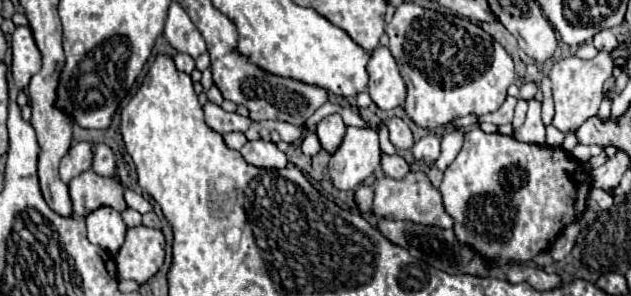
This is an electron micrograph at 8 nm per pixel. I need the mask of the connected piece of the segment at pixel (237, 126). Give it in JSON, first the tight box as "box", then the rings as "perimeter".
{"box":[204,102,250,134],"perimeter":[[[208,102],[204,106],[204,116],[206,116],[206,124],[216,130],[218,134],[226,134],[226,132],[246,132],[250,126],[250,118],[244,118],[240,114],[230,114],[226,110],[222,110],[220,106]]]}

